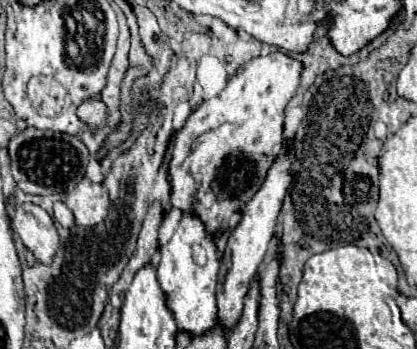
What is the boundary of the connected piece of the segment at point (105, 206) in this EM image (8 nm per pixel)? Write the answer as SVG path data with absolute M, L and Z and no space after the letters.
M83 178L67 194L65 204L73 212L75 224L87 228L87 222L103 222L107 218L111 200L101 184L93 184L87 178Z

